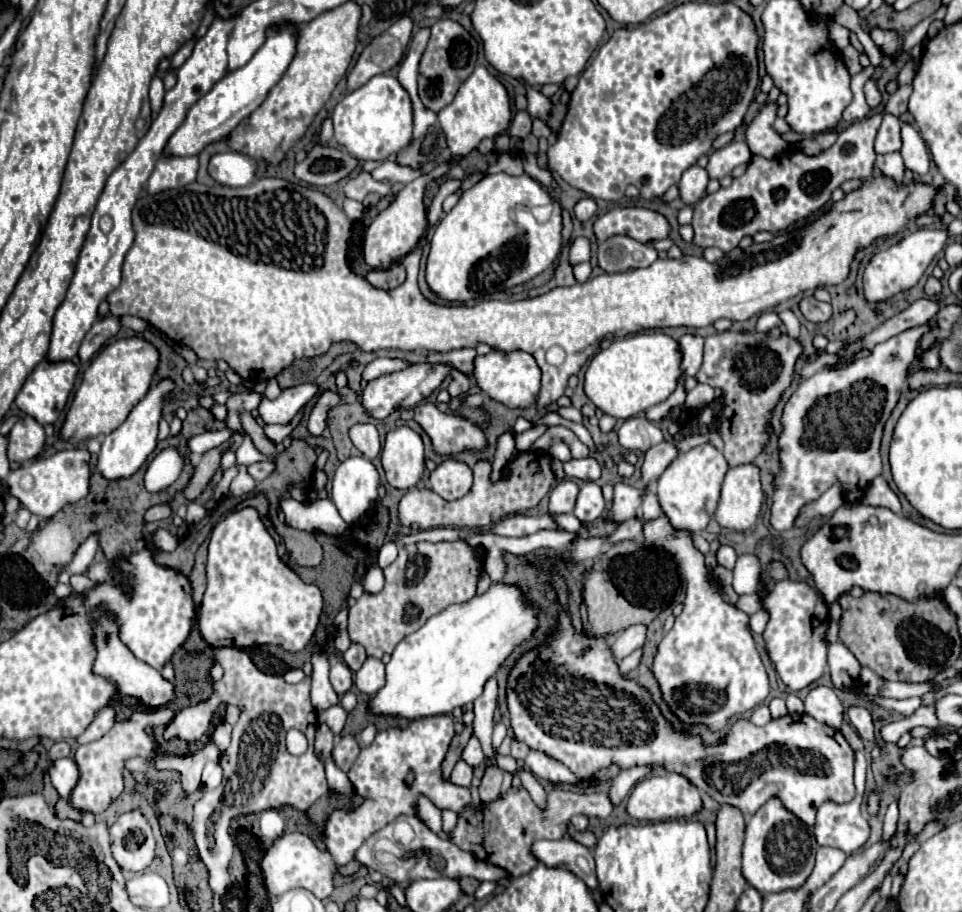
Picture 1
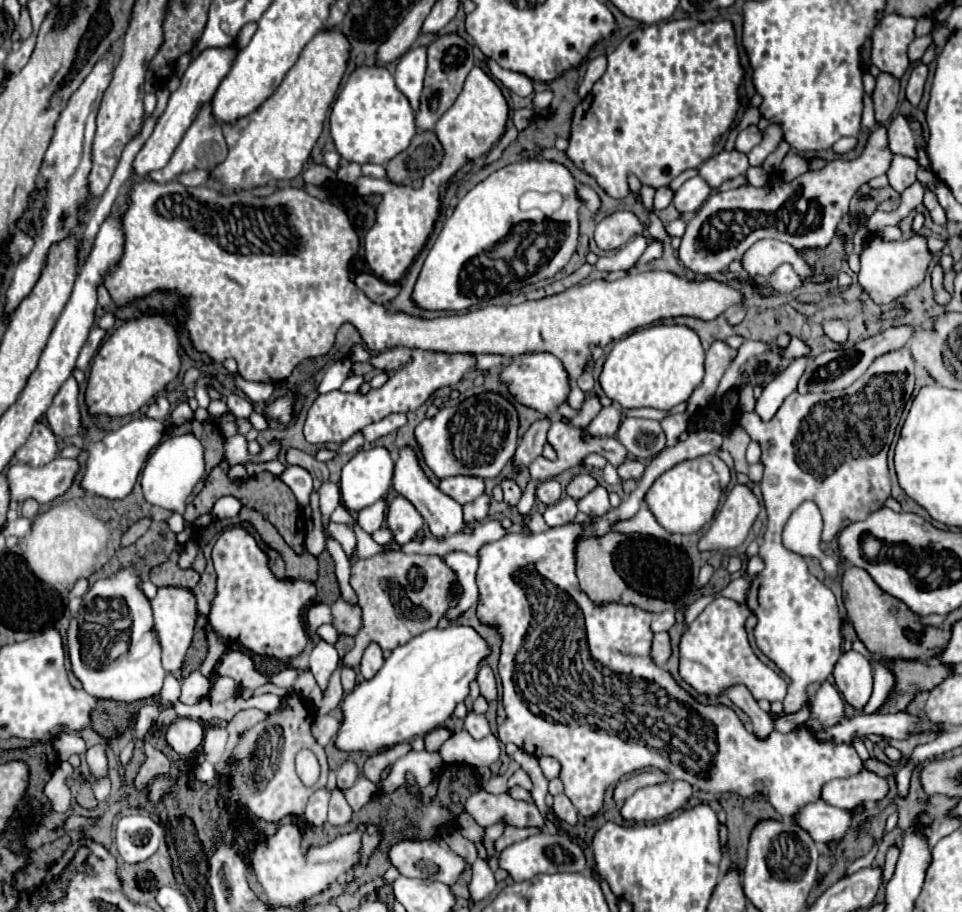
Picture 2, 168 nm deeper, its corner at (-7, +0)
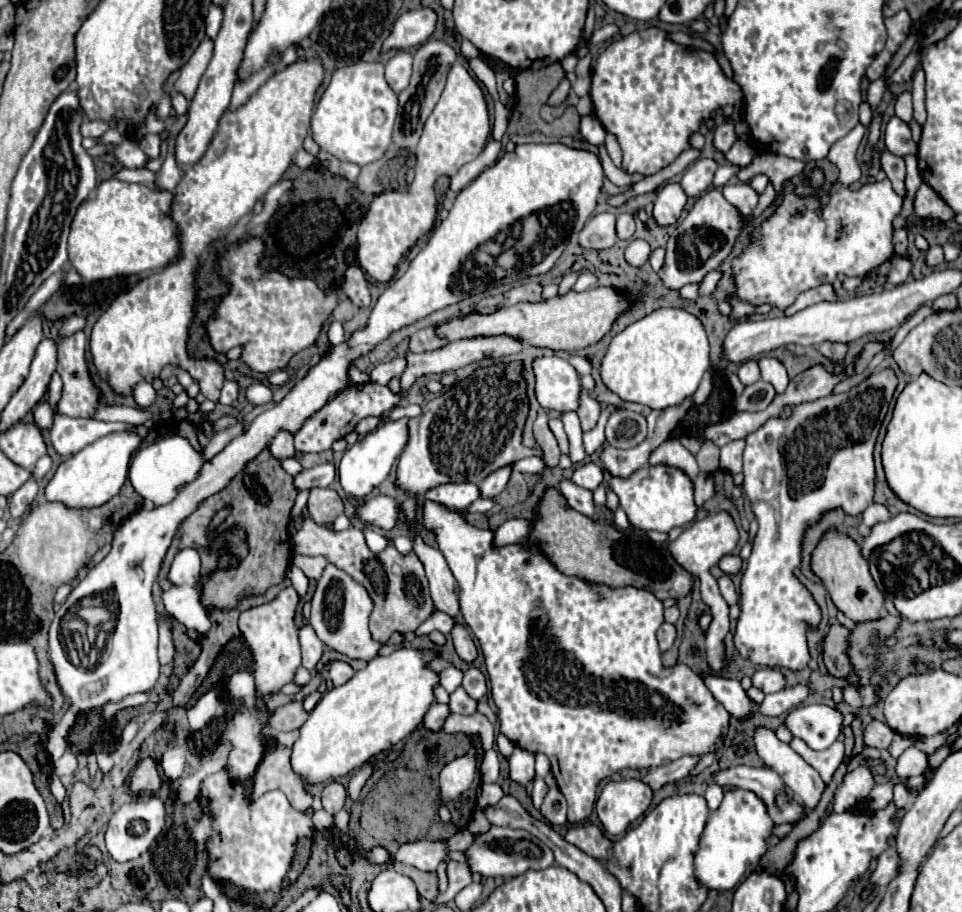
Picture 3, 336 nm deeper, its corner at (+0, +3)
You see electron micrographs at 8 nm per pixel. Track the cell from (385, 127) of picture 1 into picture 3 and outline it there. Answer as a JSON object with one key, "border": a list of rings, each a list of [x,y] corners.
{"border":[[[360,61],[334,73],[334,79],[322,93],[312,115],[312,137],[320,149],[332,157],[368,165],[380,159],[390,147],[396,111],[398,95],[386,83],[384,65],[378,61]]]}

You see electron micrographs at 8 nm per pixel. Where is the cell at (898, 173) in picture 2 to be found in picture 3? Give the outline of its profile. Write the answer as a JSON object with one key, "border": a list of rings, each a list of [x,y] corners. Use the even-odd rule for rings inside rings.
{"border":[[[890,179],[876,181],[870,187],[862,187],[854,191],[844,187],[842,183],[834,187],[830,201],[824,205],[822,215],[818,217],[818,201],[816,199],[796,199],[790,193],[790,187],[786,191],[782,207],[776,211],[774,217],[770,217],[762,229],[754,235],[752,245],[744,251],[744,255],[736,257],[732,261],[734,273],[736,273],[736,287],[738,297],[744,301],[750,301],[754,305],[770,303],[780,309],[786,309],[796,301],[796,297],[812,287],[826,283],[832,283],[838,273],[844,273],[848,277],[866,277],[872,275],[874,269],[894,257],[893,220],[900,213],[903,199],[898,197],[892,189]],[[878,201],[878,203],[876,203]],[[794,211],[804,211],[802,217],[794,217]]]}

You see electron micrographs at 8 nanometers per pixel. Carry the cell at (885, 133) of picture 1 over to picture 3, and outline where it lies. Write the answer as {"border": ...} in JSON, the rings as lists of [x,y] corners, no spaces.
{"border":[[[892,117],[886,125],[884,131],[884,141],[886,141],[886,149],[894,155],[916,155],[918,153],[918,143],[912,141],[912,133],[910,127],[900,121],[898,117]]]}

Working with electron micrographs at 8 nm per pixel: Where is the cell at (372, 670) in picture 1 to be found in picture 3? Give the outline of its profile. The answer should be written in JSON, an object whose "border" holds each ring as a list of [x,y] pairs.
{"border":[[[326,565],[316,593],[312,597],[312,617],[310,625],[316,635],[334,651],[346,655],[348,659],[362,659],[370,661],[378,653],[378,643],[372,639],[368,631],[368,615],[372,611],[372,601],[356,581],[352,581],[344,571],[336,569],[334,565]]]}

